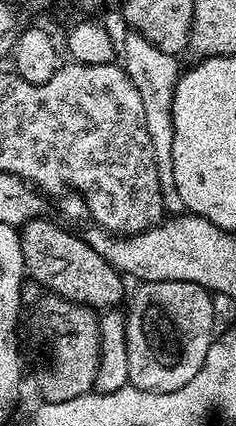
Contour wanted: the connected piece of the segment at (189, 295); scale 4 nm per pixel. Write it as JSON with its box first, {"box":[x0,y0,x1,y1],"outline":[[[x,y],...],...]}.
{"box":[125,282,216,392],"outline":[[[139,282],[136,287],[131,307],[126,307],[125,310],[129,383],[149,392],[173,392],[177,388],[185,388],[185,384],[189,384],[189,380],[193,380],[193,376],[201,372],[201,364],[205,364],[205,356],[209,356],[209,348],[216,337],[216,299],[212,291],[192,282]]]}

